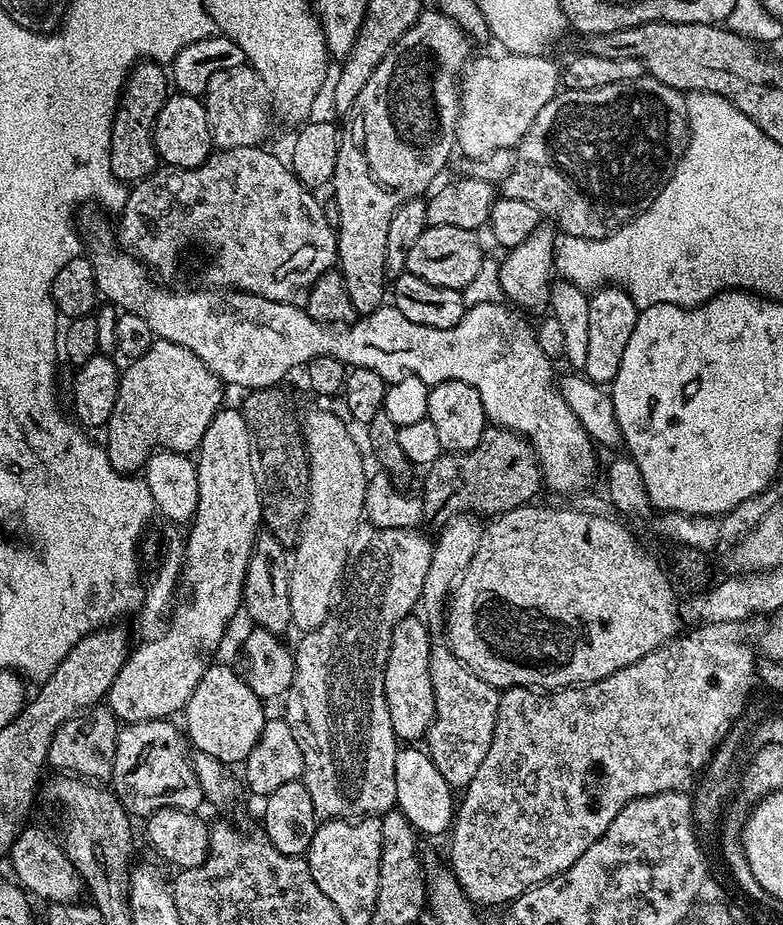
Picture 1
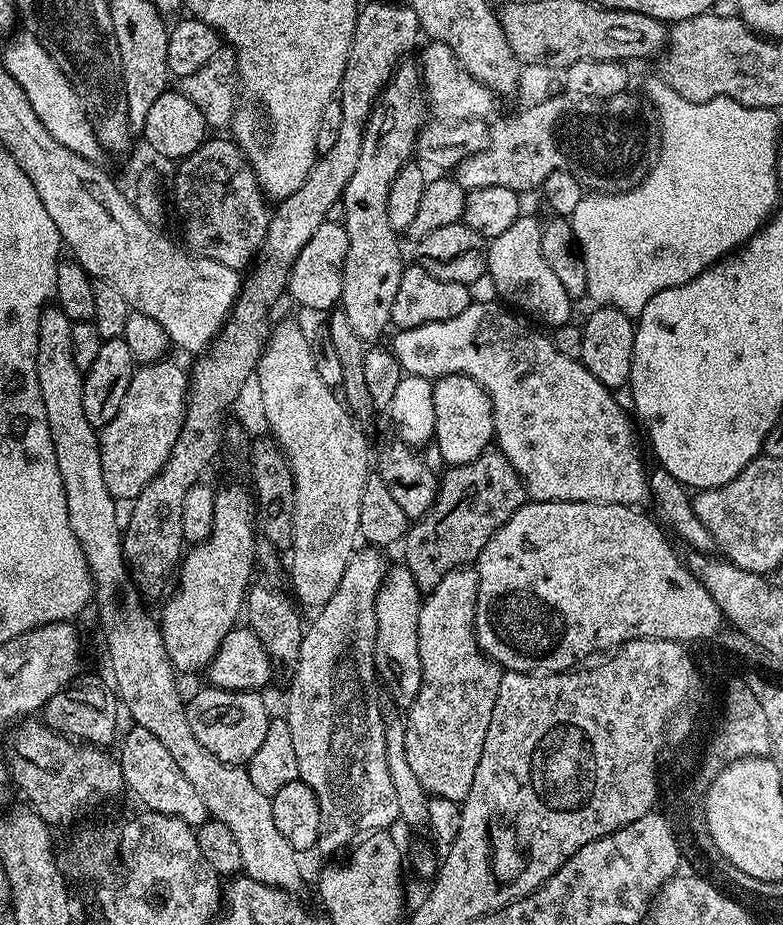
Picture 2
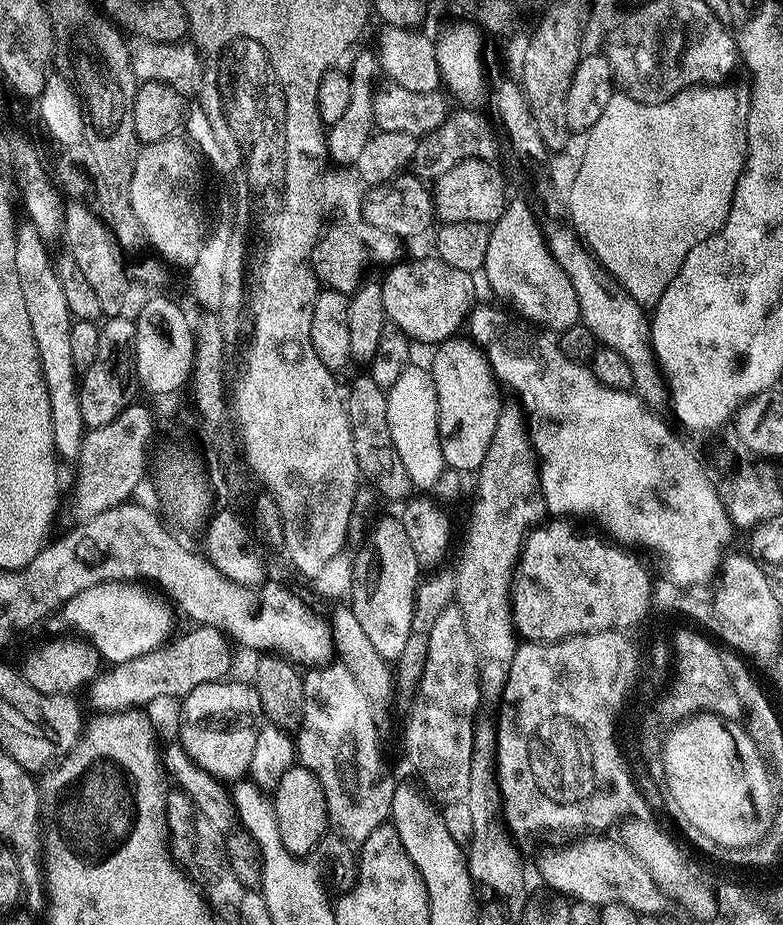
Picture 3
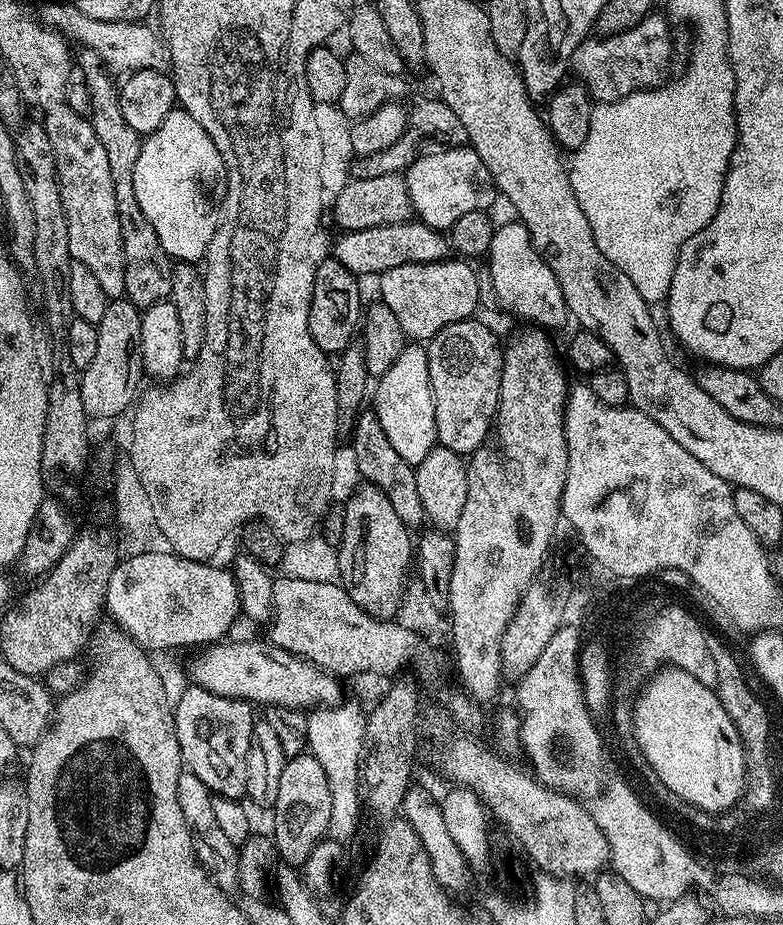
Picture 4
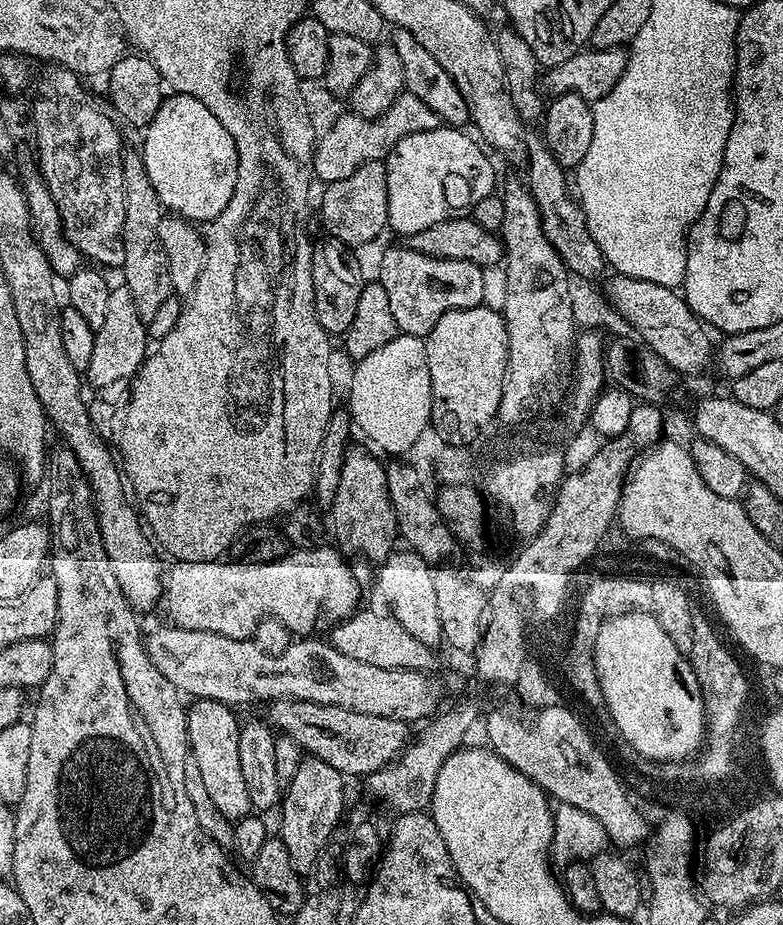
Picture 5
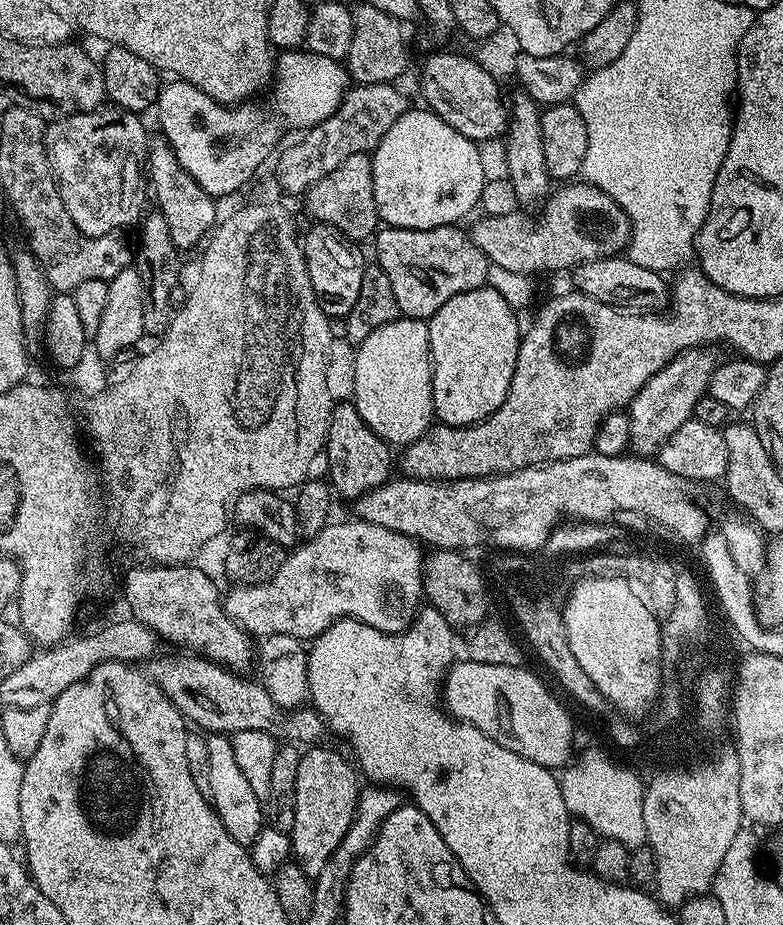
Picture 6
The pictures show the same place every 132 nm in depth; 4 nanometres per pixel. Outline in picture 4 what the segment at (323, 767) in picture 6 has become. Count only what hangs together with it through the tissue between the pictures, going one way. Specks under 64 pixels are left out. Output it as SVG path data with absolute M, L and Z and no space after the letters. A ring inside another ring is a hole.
M310 754L285 759L284 768L278 778L276 811L276 855L287 867L299 869L320 840L325 839L330 826L330 782L326 782L326 770L318 758Z

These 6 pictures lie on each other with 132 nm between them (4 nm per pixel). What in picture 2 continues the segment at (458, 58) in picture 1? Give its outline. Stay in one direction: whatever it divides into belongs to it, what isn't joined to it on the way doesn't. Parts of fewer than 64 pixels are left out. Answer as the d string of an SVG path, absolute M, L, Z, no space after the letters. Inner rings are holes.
M399 63L369 114L358 167L350 182L346 182L342 199L348 249L339 307L358 338L366 342L379 341L376 339L392 324L394 298L398 295L398 282L402 282L406 261L400 257L401 237L390 226L390 218L386 218L386 198L390 194L390 182L394 182L405 164L413 159L416 138L426 124L424 115L427 117L429 112L419 63Z

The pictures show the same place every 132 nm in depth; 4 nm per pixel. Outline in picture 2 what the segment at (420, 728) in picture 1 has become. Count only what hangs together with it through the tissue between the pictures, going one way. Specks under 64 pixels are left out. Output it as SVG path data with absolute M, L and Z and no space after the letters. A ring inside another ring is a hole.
M403 566L389 567L376 595L376 675L387 699L401 710L407 710L412 705L422 686L422 658L418 658L418 614L421 603L422 593L416 585L414 574Z

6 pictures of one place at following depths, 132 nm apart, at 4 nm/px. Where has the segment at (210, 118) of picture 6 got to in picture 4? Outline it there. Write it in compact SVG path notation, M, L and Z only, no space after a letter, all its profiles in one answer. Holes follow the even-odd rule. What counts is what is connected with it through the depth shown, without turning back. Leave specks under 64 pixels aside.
M173 109L158 130L143 137L138 162L134 165L134 194L138 197L138 206L142 206L142 214L146 214L150 226L154 226L158 242L162 242L162 250L166 250L173 261L200 262L207 257L210 242L220 225L227 190L228 171L218 146L214 146L210 134L206 134L206 130L202 130L184 109Z

